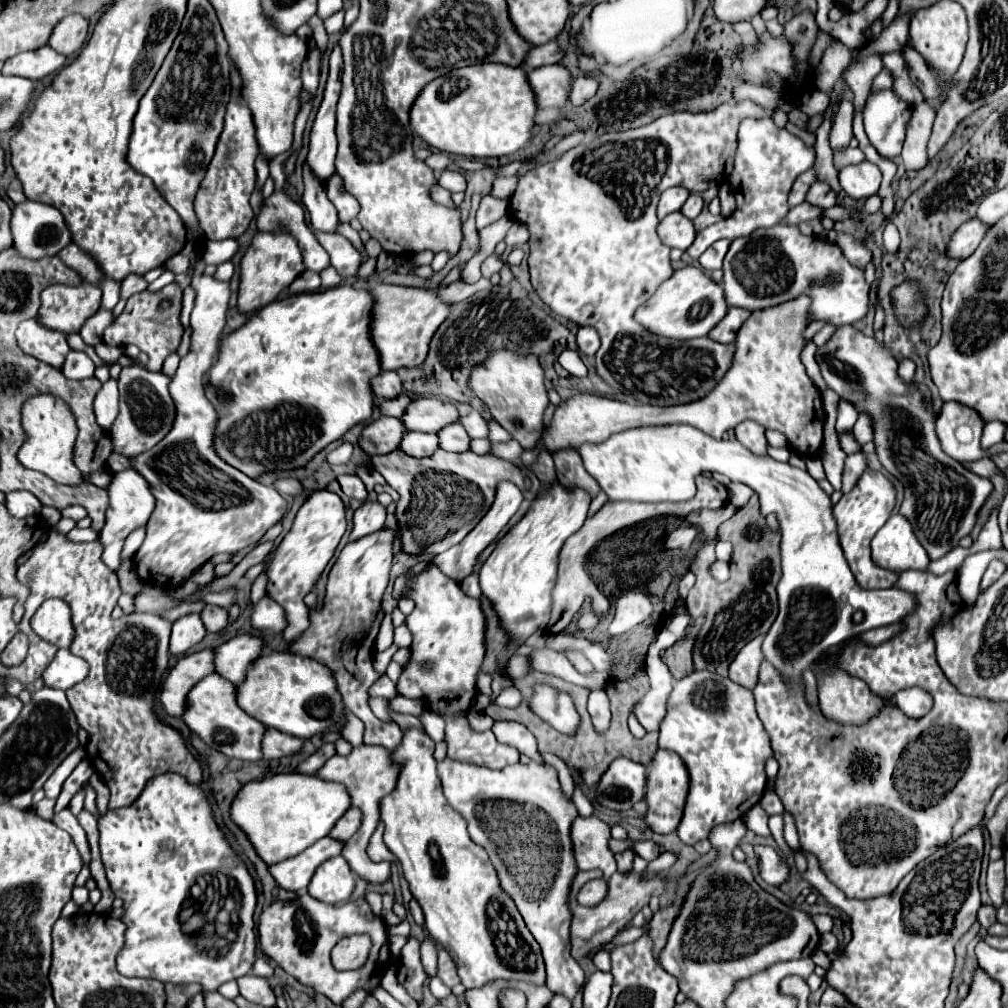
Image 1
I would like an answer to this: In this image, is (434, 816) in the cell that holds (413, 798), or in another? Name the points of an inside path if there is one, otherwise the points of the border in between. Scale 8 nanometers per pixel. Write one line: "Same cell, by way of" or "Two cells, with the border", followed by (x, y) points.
Same cell, by way of (425, 805)

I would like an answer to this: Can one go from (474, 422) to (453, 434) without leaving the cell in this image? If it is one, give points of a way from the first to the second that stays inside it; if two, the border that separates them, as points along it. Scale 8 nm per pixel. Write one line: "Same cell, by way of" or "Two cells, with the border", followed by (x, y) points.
Two cells, with the border (459, 422), (463, 425), (463, 428), (466, 428), (466, 431), (468, 432), (468, 435), (470, 435), (472, 440)

